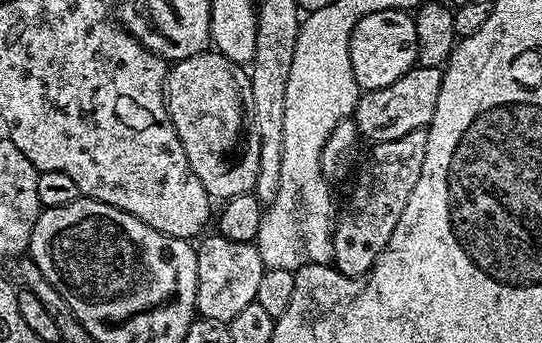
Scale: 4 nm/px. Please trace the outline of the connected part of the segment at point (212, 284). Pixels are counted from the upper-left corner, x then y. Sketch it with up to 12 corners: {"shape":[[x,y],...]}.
{"shape":[[211,235],[198,255],[197,312],[229,323],[257,299],[257,244]]}

